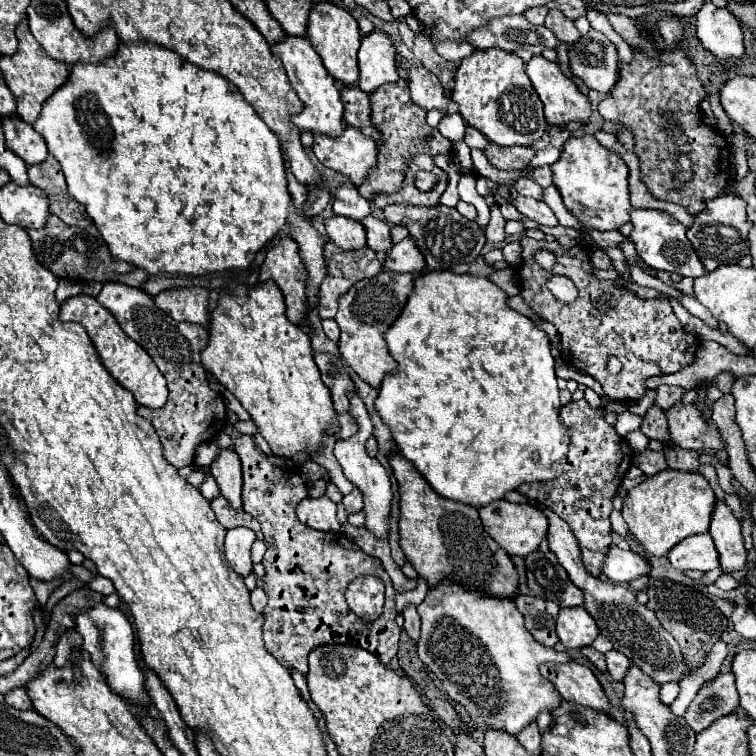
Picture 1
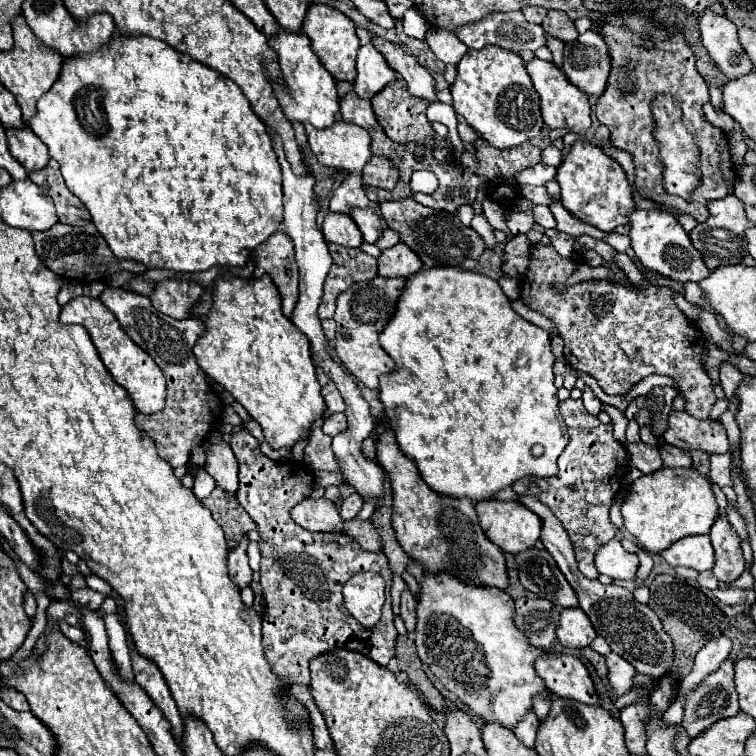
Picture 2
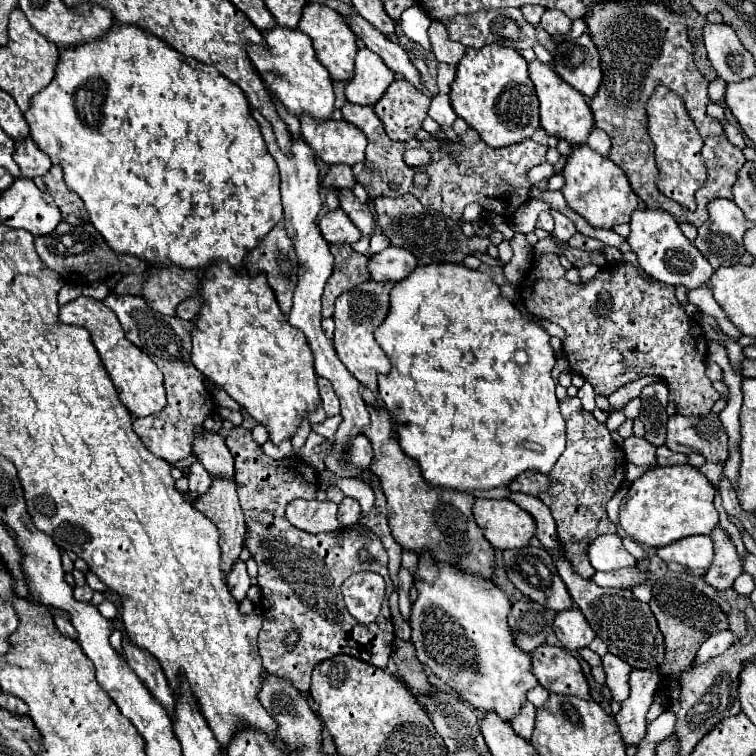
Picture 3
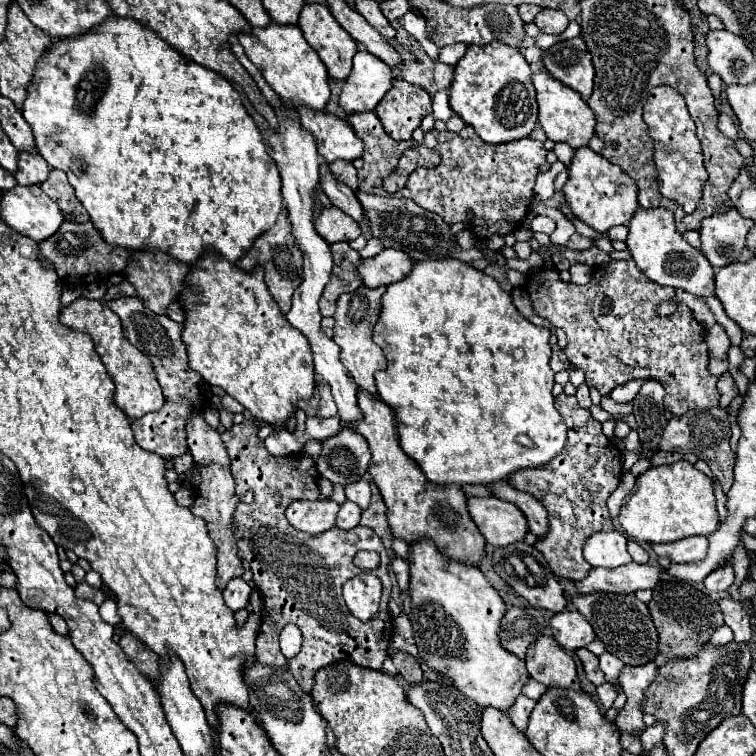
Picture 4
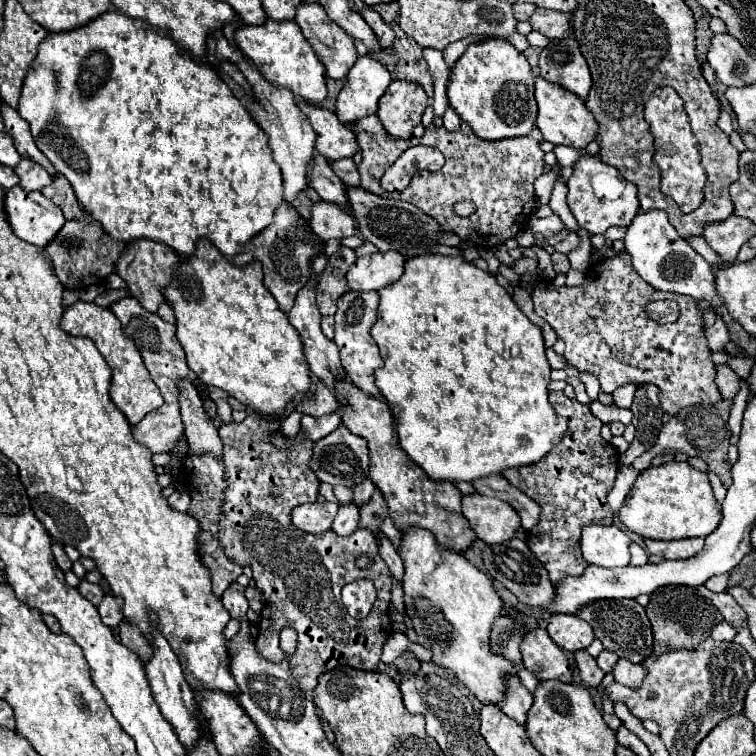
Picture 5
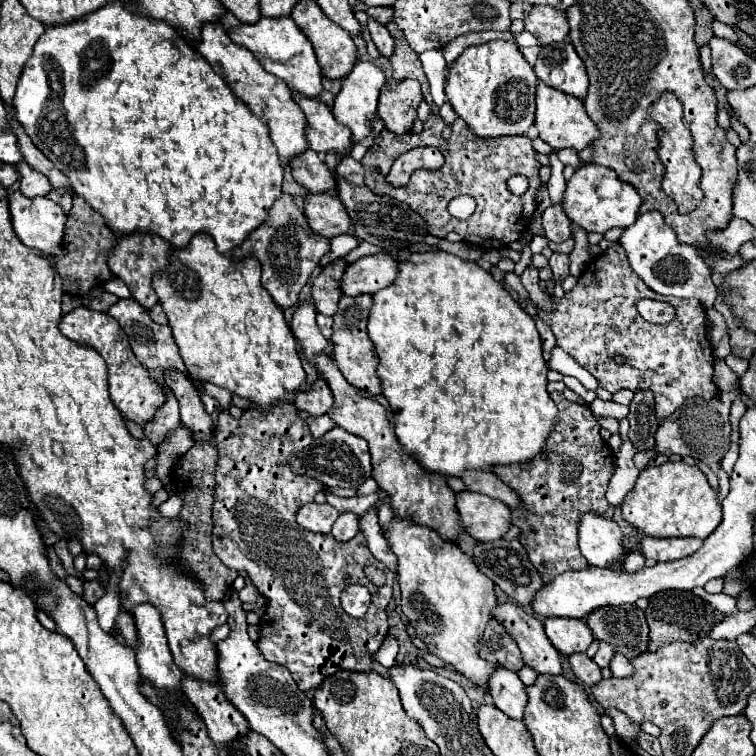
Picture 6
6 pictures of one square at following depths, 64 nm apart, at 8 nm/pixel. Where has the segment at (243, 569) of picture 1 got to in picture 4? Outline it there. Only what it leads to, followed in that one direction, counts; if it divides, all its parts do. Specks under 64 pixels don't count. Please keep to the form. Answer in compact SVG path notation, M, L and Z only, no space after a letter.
M232 578L226 588L224 588L224 600L232 610L240 610L248 604L248 596L250 596L252 588L248 586L248 582L244 578Z

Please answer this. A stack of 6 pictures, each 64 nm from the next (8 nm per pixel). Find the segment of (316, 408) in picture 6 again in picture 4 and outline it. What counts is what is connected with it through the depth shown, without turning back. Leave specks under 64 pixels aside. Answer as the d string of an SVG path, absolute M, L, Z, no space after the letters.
M318 382L318 394L320 394L320 412L318 412L318 416L322 416L322 418L336 416L336 414L338 414L336 402L334 402L334 398L332 398L332 392L330 392L328 384Z

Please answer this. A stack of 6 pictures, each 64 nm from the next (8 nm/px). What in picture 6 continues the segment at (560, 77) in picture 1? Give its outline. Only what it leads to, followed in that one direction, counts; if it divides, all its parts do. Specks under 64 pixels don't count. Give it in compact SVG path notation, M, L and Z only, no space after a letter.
M538 82L536 86L536 122L534 124L538 128L538 136L546 144L550 144L554 150L562 150L562 148L582 150L590 146L594 138L600 136L596 124L586 114L582 100L578 100L576 96L568 96L566 92L548 88L548 84L542 84L542 82Z

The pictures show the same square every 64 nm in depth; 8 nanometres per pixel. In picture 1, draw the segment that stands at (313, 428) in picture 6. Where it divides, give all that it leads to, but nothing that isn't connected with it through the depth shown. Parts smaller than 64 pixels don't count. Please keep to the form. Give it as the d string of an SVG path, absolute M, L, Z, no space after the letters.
M338 414L338 422L340 422L340 432L336 434L338 438L352 438L356 434L356 420L352 420L350 414Z

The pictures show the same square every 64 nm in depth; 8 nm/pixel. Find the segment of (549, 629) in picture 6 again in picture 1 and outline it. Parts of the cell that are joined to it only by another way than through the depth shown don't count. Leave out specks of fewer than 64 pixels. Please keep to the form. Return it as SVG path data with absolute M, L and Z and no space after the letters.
M560 608L558 620L556 620L556 632L560 642L566 648L584 648L590 646L600 630L596 628L596 622L592 616L588 616L588 610L578 608Z

